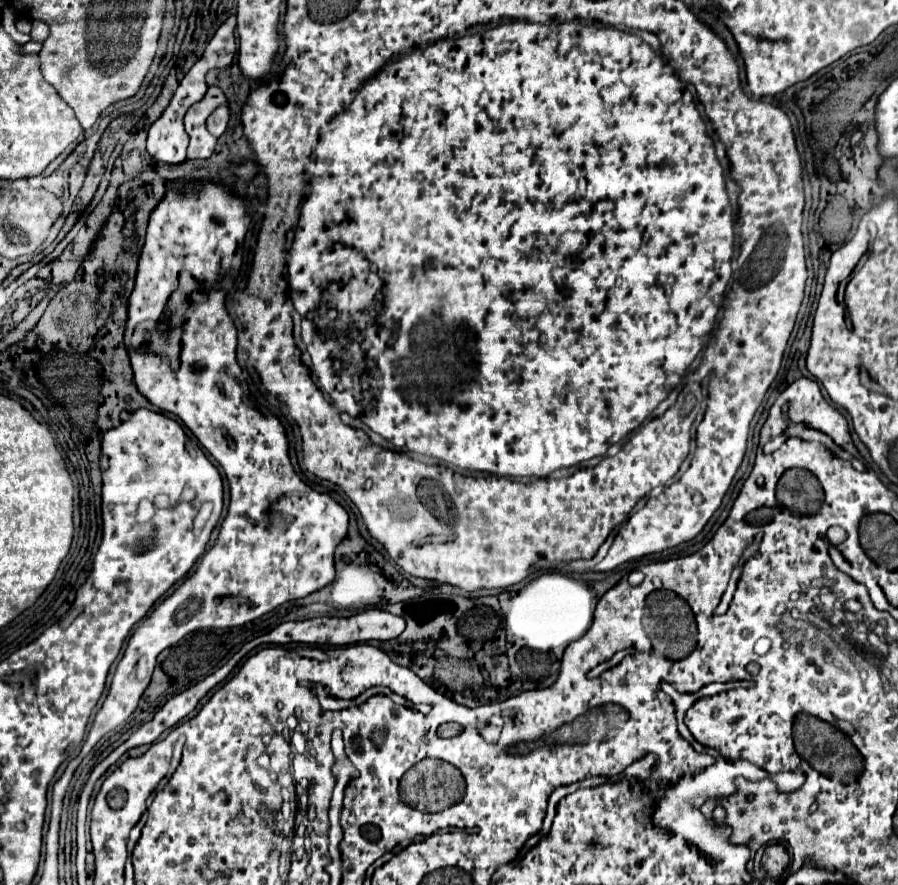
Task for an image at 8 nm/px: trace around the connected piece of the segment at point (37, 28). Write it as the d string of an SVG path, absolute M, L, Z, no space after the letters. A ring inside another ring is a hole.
M33 20L33 30L31 30L31 40L37 42L45 42L45 38L49 36L49 26L41 20Z

